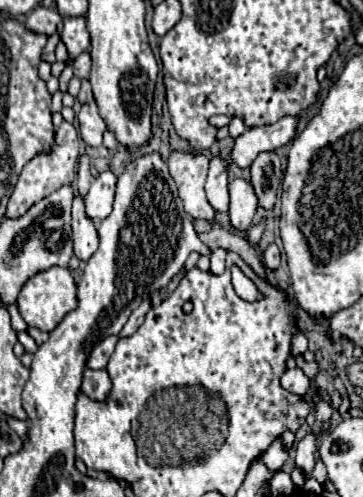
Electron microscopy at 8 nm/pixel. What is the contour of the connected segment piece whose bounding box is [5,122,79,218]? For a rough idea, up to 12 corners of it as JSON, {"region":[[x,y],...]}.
{"region":[[63,122],[55,146],[23,166],[7,218],[73,182],[79,132]]}

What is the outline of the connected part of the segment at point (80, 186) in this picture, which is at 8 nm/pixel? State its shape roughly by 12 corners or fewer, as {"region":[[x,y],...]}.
{"region":[[83,154],[79,158],[79,176],[77,190],[89,190],[93,180],[89,170],[89,156]]}

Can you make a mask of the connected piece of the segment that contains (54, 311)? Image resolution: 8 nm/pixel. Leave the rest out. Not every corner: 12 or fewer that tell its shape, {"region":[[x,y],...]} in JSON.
{"region":[[53,266],[23,284],[19,314],[51,332],[77,304],[75,280]]}

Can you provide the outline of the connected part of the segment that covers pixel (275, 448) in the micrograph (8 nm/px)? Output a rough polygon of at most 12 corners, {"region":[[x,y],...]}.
{"region":[[281,438],[263,452],[263,462],[271,472],[287,462],[289,452]]}

